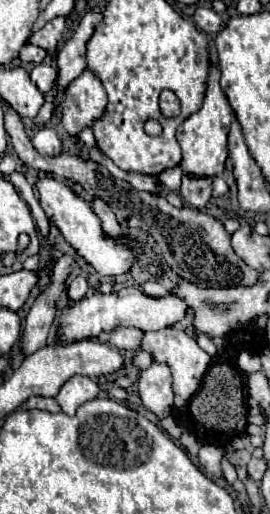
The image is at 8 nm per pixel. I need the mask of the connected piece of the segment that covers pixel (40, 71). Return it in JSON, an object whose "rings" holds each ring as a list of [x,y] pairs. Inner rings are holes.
{"rings":[[[40,63],[32,69],[30,73],[30,79],[34,81],[34,85],[40,89],[40,93],[48,93],[54,85],[54,79],[56,79],[56,67],[52,63]]]}

